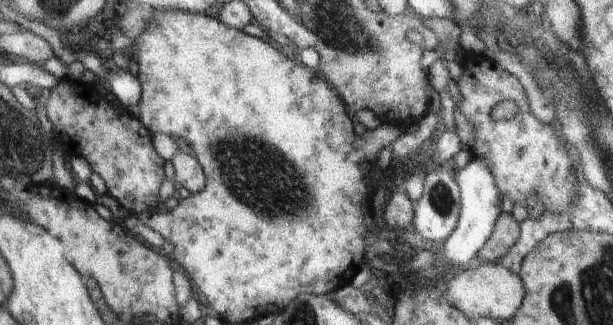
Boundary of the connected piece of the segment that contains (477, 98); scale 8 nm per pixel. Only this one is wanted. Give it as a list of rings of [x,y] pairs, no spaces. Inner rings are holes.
[[[470,58],[460,64],[466,72],[460,82],[457,83],[462,94],[461,111],[467,116],[476,130],[475,146],[472,150],[474,155],[482,155],[491,166],[497,187],[500,189],[501,198],[508,196],[514,204],[526,206],[526,198],[538,194],[543,202],[545,211],[563,213],[572,203],[577,201],[575,192],[575,164],[566,152],[564,145],[558,140],[553,124],[548,126],[540,122],[530,113],[530,107],[524,88],[514,75],[496,66],[496,62],[488,60],[474,60]],[[502,100],[512,100],[518,106],[516,115],[509,120],[497,121],[490,116],[492,108]]]

